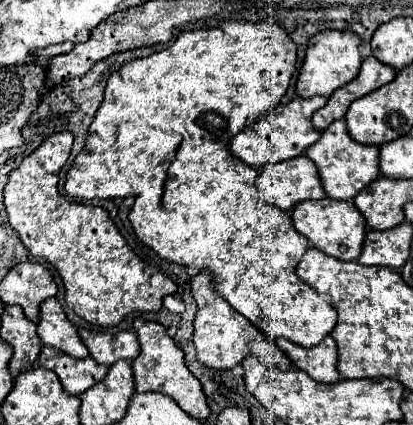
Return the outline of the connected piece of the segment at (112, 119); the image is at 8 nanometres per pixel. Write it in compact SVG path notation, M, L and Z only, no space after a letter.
M224 21L220 23L218 27L202 27L202 29L194 29L194 31L182 31L178 35L178 39L174 41L174 45L162 49L162 51L156 51L144 59L134 59L134 61L128 61L120 71L112 73L110 79L108 79L108 85L106 85L106 91L104 91L104 101L100 105L100 109L96 111L96 117L90 125L90 131L88 131L88 141L82 149L82 153L74 159L72 167L68 169L68 175L66 175L66 193L76 199L76 201L82 201L82 199L115 199L123 197L133 197L134 201L138 197L142 197L142 203L150 203L152 207L158 207L160 203L160 197L162 197L162 191L164 191L164 181L166 181L166 173L168 173L168 165L174 161L174 155L176 155L176 149L180 147L180 141L184 137L206 137L206 139L212 139L212 141L224 141L224 143L230 143L232 137L252 125L254 121L260 121L264 119L264 115L274 109L274 105L283 105L281 103L282 96L286 93L288 85L290 85L290 77L294 75L294 69L296 69L296 43L292 43L292 39L288 37L288 33L276 25L276 23L268 23L268 21L260 21L260 23L250 23L250 21Z

